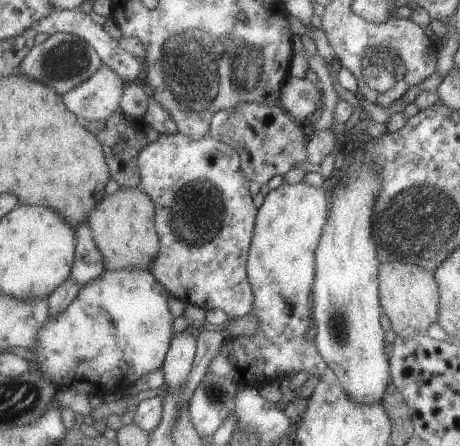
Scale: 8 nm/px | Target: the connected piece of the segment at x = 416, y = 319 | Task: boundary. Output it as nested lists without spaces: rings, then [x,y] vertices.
[[[382,262],[379,266],[379,299],[397,336],[424,335],[429,326],[437,322],[439,286],[435,276],[421,266],[405,262]]]

